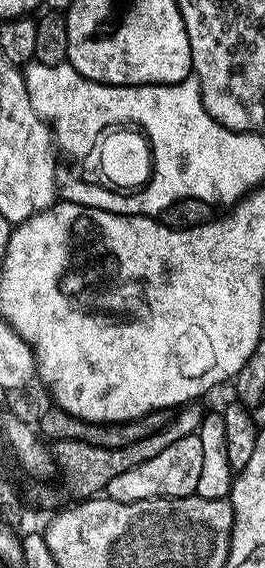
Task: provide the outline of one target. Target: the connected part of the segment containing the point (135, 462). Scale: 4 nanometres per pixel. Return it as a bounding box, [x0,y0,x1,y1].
[56,403,206,499]

